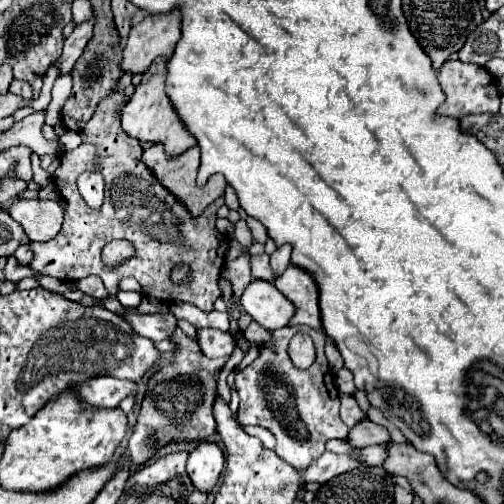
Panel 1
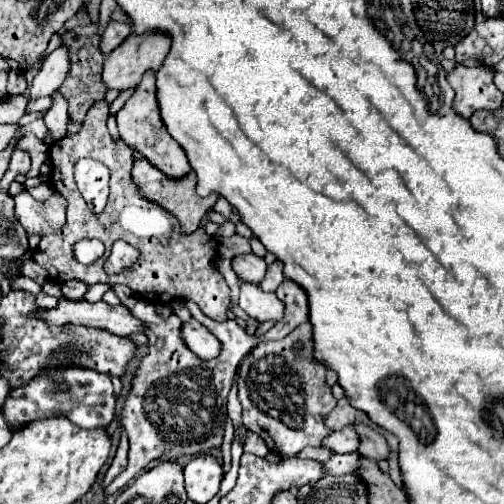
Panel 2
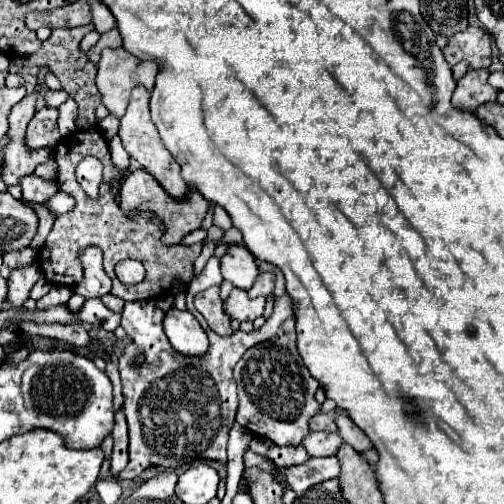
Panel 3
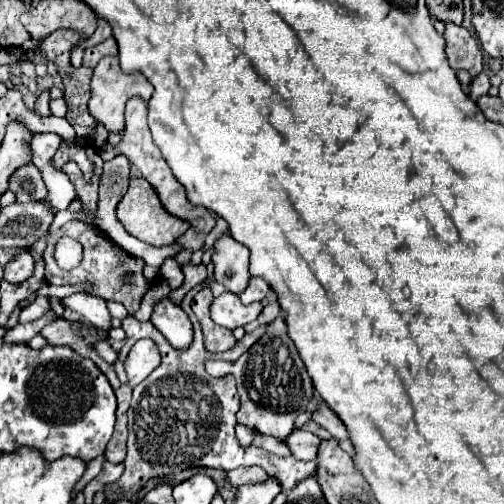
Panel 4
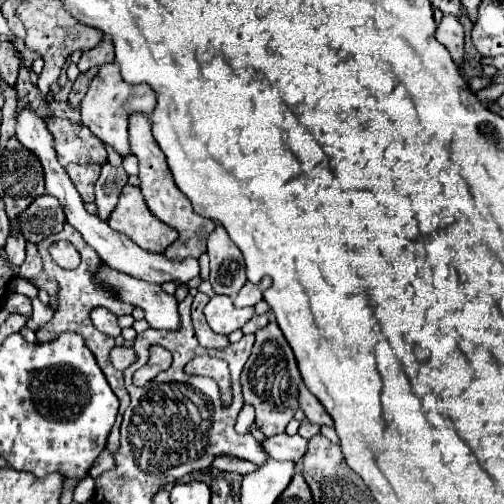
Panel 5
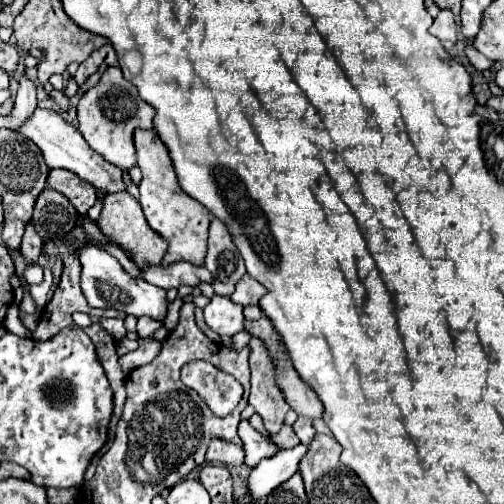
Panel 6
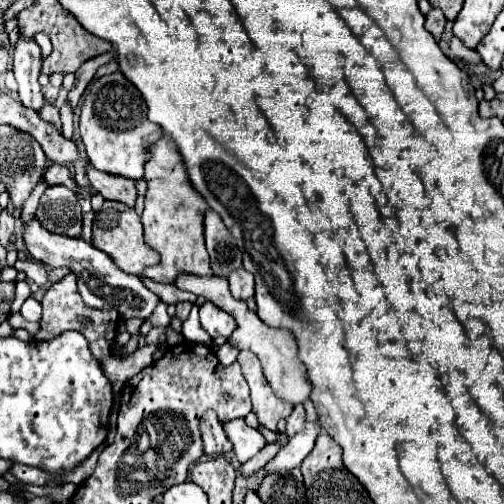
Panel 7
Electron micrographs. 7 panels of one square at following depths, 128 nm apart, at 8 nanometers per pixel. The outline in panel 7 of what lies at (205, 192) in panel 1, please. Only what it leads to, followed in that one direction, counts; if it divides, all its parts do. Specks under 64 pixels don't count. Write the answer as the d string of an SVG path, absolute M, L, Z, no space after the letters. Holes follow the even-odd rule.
M106 200L102 210L98 214L94 214L94 228L92 228L94 236L92 236L92 244L96 248L100 248L102 252L110 254L112 260L128 274L138 274L148 266L154 266L160 262L160 254L154 252L152 248L148 248L144 234L142 234L142 222L140 216L136 214L134 208L130 208L128 204L122 202L114 202L114 200Z

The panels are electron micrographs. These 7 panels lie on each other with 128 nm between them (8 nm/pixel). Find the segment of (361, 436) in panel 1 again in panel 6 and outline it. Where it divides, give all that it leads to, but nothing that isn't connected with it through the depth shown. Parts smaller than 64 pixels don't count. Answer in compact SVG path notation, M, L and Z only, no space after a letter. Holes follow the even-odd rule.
M242 420L240 426L238 426L238 434L244 442L244 452L246 452L246 466L254 468L262 458L270 458L274 456L280 448L268 438L268 436L262 436L260 432L256 432L248 420Z

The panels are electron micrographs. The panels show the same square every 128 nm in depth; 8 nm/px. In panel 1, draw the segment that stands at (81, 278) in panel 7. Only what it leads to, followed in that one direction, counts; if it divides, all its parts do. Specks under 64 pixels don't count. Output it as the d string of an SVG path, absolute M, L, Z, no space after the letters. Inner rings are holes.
M216 328L198 330L198 344L208 358L226 358L236 348L234 338L228 332L220 332Z

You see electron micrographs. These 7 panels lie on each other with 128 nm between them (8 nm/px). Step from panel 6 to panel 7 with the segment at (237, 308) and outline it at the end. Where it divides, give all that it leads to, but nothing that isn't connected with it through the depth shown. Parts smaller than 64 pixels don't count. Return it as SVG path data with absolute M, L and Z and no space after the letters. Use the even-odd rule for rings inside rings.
M204 302L200 306L200 324L212 338L216 338L216 336L230 338L232 332L236 330L234 316L230 312L226 312L226 310L218 308L212 302Z

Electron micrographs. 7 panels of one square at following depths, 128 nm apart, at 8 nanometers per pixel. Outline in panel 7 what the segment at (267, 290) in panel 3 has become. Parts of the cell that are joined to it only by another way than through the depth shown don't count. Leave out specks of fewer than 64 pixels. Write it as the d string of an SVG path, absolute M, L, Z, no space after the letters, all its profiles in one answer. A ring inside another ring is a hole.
M240 268L238 272L232 272L232 276L228 276L228 282L234 298L248 300L254 296L254 276L244 268Z

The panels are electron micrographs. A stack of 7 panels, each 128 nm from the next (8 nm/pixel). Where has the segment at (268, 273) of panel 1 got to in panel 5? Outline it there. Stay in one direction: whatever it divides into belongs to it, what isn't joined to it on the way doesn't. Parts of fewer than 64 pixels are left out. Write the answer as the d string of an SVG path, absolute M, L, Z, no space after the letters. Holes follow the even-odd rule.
M222 226L208 236L210 254L210 284L216 294L236 298L242 284L246 284L246 262L240 248L228 238Z

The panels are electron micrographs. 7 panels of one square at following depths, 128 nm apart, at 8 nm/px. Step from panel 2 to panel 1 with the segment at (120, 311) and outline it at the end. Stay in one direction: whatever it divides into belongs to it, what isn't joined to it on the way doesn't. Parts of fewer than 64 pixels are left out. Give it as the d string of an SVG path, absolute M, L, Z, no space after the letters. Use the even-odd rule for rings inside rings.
M128 310L124 318L132 324L134 332L138 332L140 336L150 338L154 342L170 338L176 332L176 328L178 328L178 320L170 312L148 316L148 314L140 314L140 312Z

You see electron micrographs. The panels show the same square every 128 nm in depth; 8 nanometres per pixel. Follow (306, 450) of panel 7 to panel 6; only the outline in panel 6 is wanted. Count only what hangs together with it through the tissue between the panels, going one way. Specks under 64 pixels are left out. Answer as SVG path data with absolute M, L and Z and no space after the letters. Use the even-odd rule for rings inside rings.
M298 444L288 450L280 450L272 458L260 460L260 464L248 476L248 492L252 500L262 500L272 494L280 484L290 480L298 472L298 462L306 454L306 446Z

